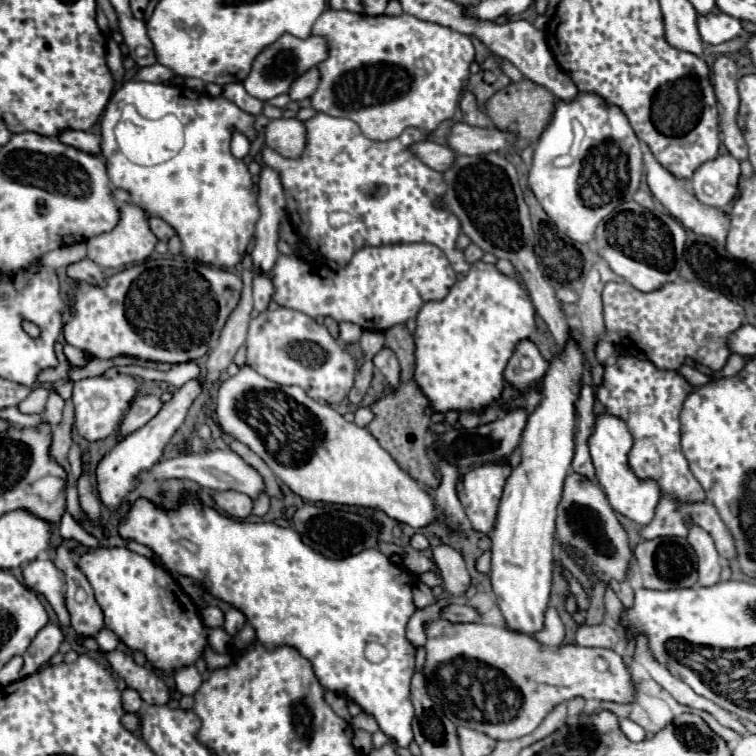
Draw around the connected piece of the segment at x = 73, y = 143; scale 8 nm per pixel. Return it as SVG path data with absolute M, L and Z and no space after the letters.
M64 131L64 135L58 137L64 145L70 145L70 147L76 147L84 153L90 153L90 155L102 155L102 149L100 149L100 139L94 135L94 133L86 133L86 131Z

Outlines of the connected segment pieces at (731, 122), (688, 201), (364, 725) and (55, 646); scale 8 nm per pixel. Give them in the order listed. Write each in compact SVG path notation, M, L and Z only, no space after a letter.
M718 57L712 71L714 71L714 89L718 97L722 143L726 145L732 157L736 157L738 161L746 159L748 147L738 127L738 105L740 105L738 67L730 57Z
M644 151L642 159L644 159L646 183L648 183L650 191L652 191L652 195L664 205L664 209L666 209L674 219L678 219L688 231L692 231L692 233L696 233L696 235L712 237L716 243L726 245L726 235L728 235L728 229L730 229L730 213L728 213L726 209L706 207L704 203L700 203L700 201L696 199L696 195L690 193L690 189L686 187L686 181L674 177L666 167L662 167L662 165L654 159L654 155L652 155L650 151Z
M360 713L358 717L352 719L352 727L358 727L358 729L364 729L368 733L376 733L378 731L378 723L372 719L372 715L368 713Z
M48 623L44 629L40 629L24 653L24 667L20 671L20 677L32 675L42 663L52 659L58 653L62 639L64 639L64 635L62 635L60 627L54 623Z

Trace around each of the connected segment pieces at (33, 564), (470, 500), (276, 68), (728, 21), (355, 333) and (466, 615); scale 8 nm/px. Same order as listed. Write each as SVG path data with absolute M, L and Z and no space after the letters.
M34 559L24 567L24 581L30 589L34 589L36 593L44 595L46 601L52 605L52 609L56 611L60 625L68 627L70 625L70 617L68 617L68 609L66 609L66 597L64 597L64 579L62 579L62 571L50 561L50 559Z
M488 463L478 465L462 475L458 497L476 531L488 533L496 523L502 489L510 475L510 465Z
M284 33L278 41L274 41L272 45L268 45L266 49L262 49L258 53L258 57L254 59L252 69L250 69L248 77L242 81L242 85L252 97L268 103L274 97L278 97L282 93L288 93L292 83L300 75L304 75L306 71L310 71L312 67L316 67L318 63L322 63L328 57L328 51L330 51L328 49L328 39L322 37L322 35L310 35L308 39L298 39L290 33Z
M724 13L708 15L708 19L698 17L698 27L700 27L700 37L704 39L704 43L712 43L712 45L732 41L740 37L744 31L740 19L734 19Z
M340 323L340 339L344 343L356 343L362 335L362 329L354 323Z
M448 605L442 611L442 617L450 623L480 623L480 613L468 605Z

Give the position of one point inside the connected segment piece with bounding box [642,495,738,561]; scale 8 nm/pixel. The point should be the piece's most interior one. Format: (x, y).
(672, 519)

